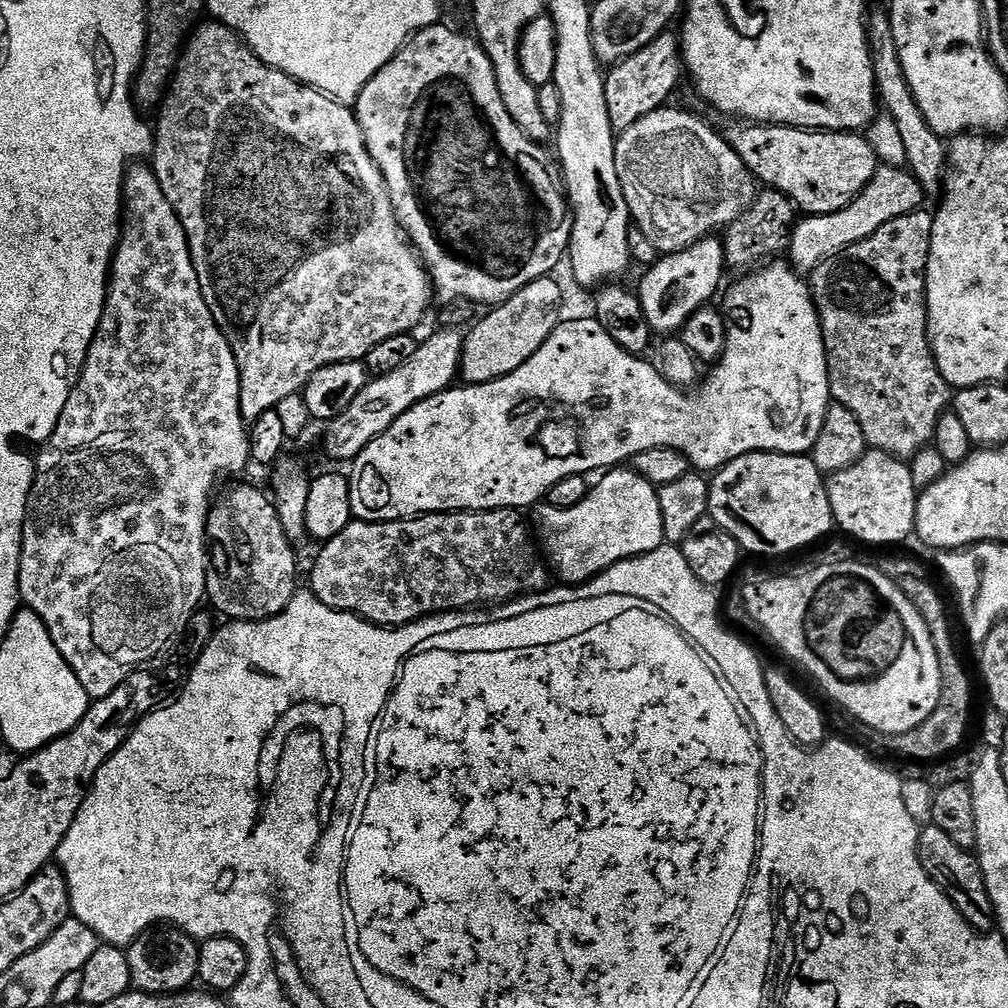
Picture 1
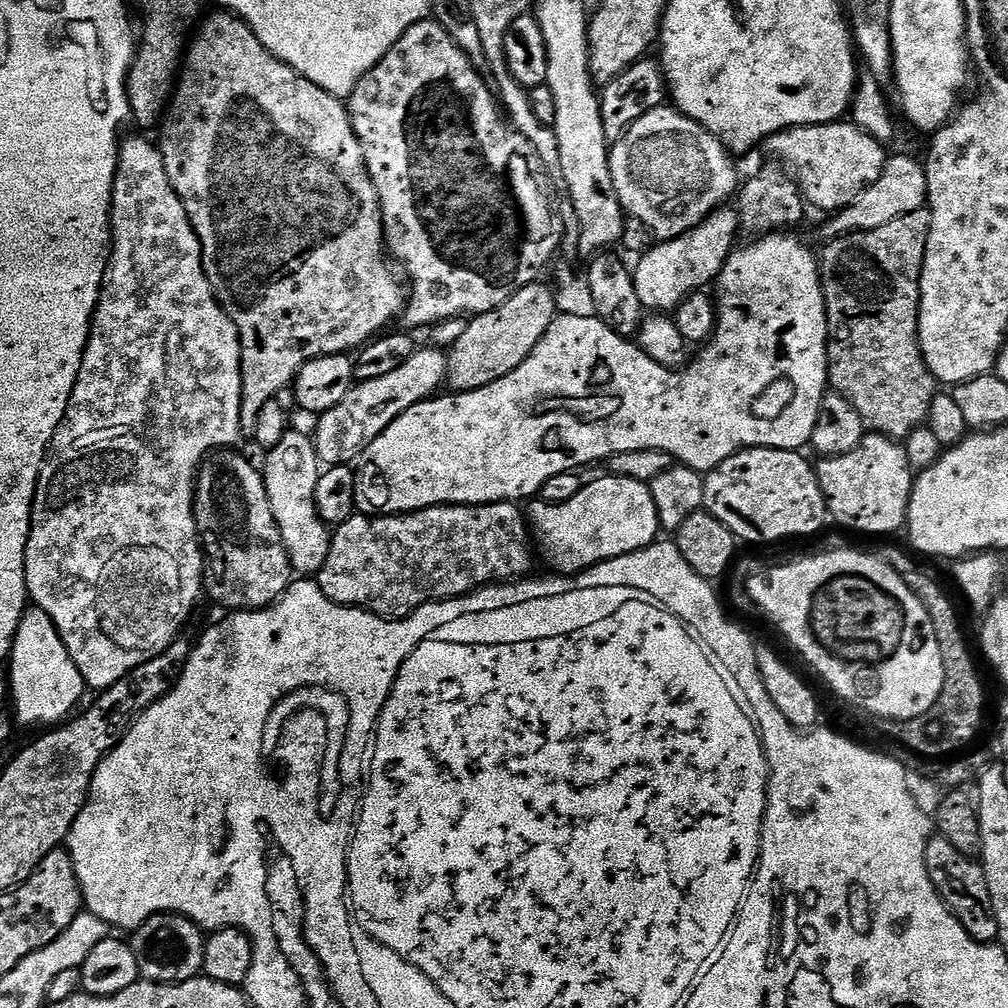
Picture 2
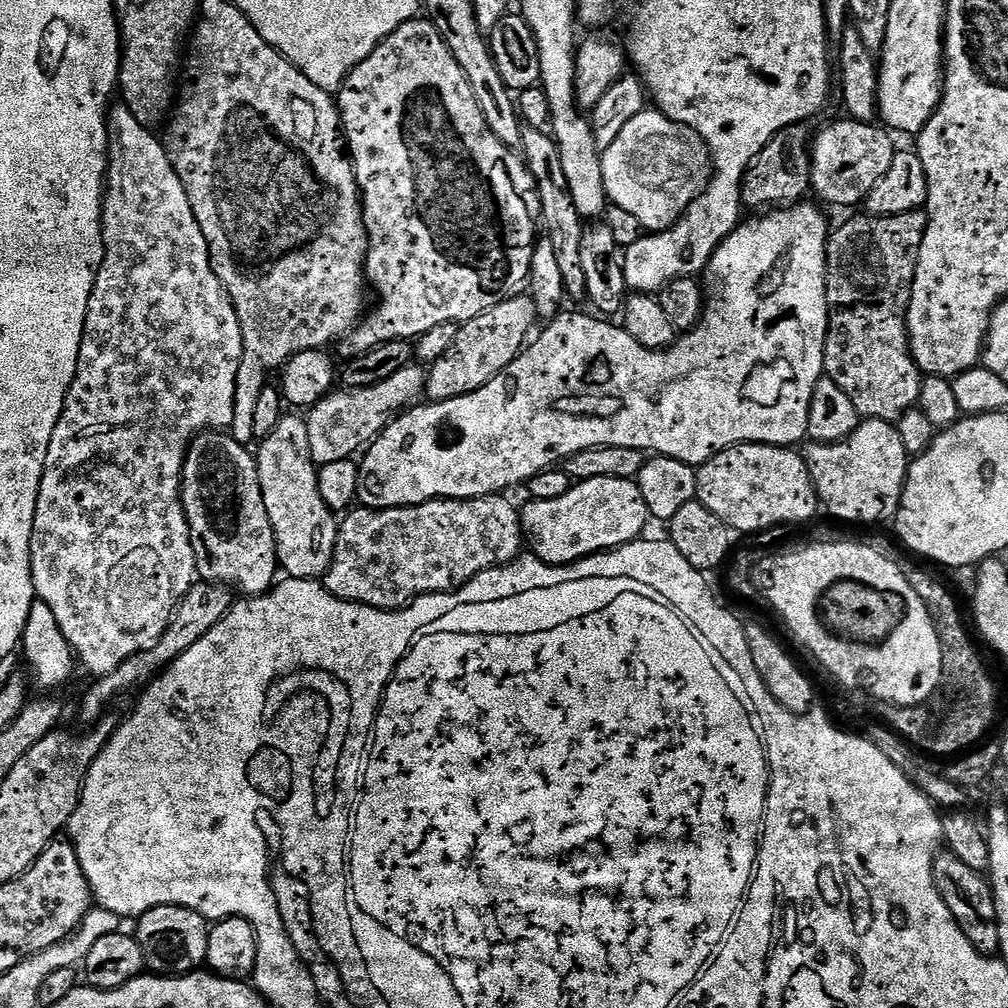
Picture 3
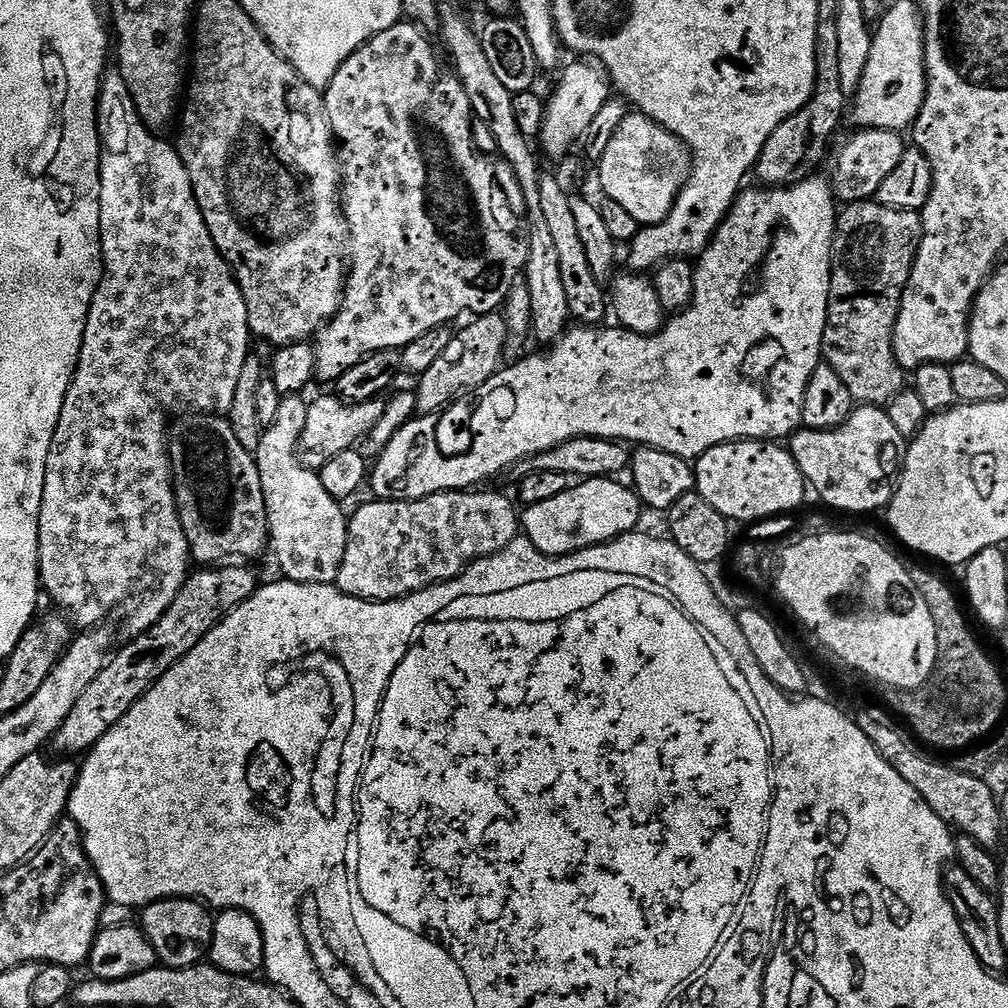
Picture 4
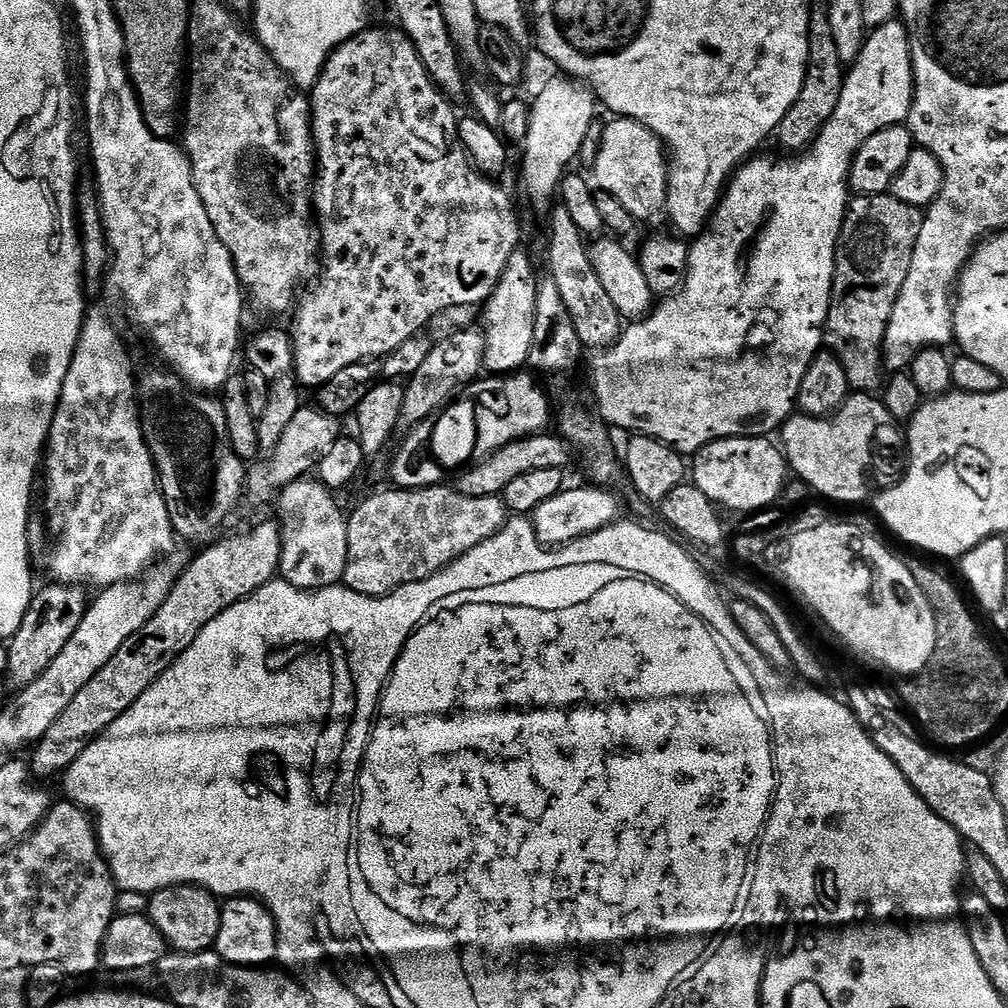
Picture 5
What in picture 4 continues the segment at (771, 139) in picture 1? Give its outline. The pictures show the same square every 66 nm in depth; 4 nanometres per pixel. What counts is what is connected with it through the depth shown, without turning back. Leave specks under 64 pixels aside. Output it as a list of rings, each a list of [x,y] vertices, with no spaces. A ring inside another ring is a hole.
[[[862,128],[853,131],[853,136],[841,146],[836,152],[836,165],[832,168],[832,176],[830,175],[830,183],[832,191],[836,194],[837,201],[843,202],[845,205],[856,204],[859,200],[873,199],[878,190],[878,186],[882,186],[882,182],[886,182],[886,177],[898,166],[898,162],[902,162],[906,151],[906,140],[904,140],[899,131],[891,128]]]

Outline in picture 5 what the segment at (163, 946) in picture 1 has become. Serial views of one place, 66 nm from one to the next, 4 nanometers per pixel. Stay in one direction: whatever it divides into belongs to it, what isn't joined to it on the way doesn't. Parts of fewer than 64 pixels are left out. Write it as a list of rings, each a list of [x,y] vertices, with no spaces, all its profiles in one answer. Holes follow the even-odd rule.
[[[179,884],[163,888],[148,897],[149,920],[158,926],[169,949],[176,954],[198,954],[215,949],[218,930],[222,926],[221,901],[196,884]]]

